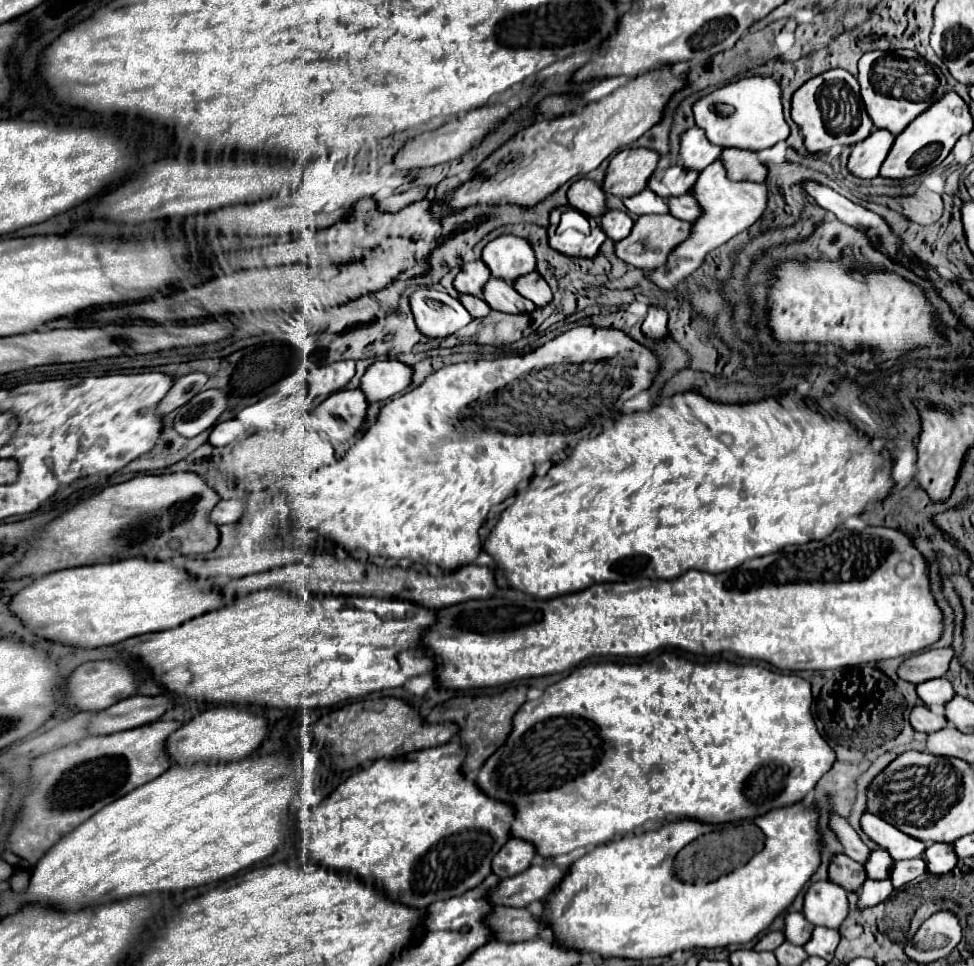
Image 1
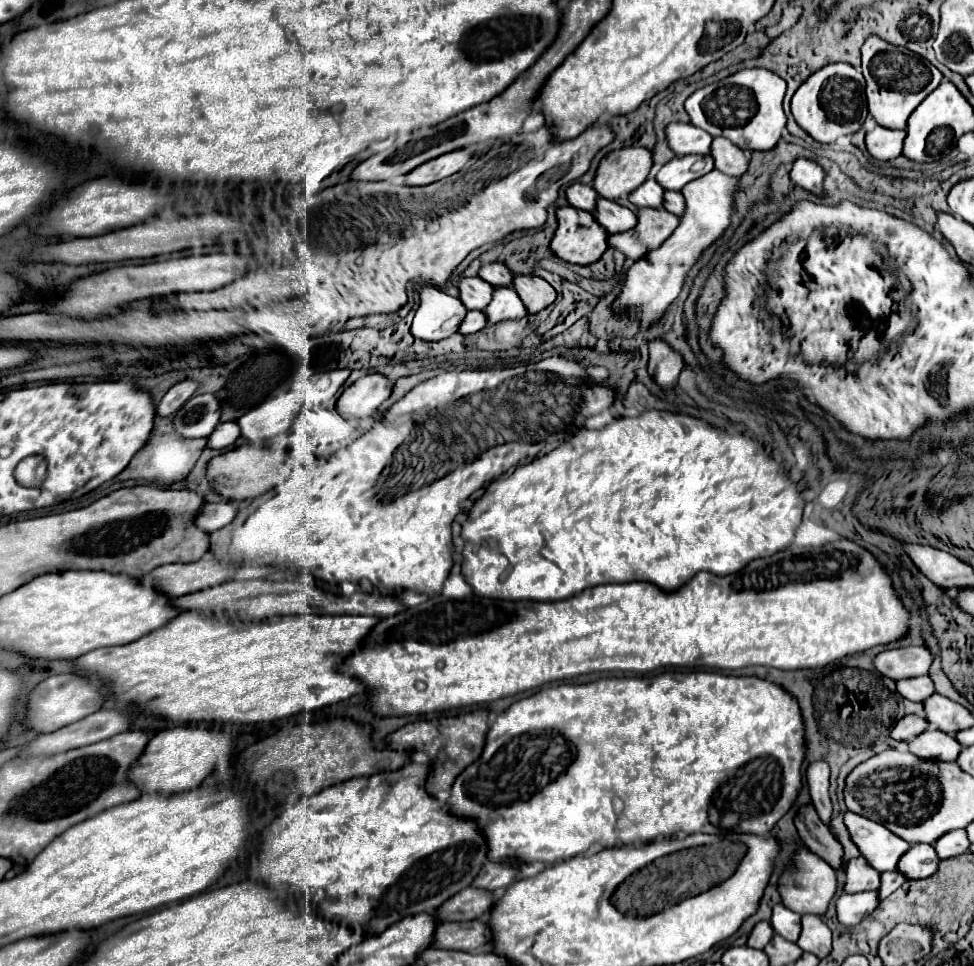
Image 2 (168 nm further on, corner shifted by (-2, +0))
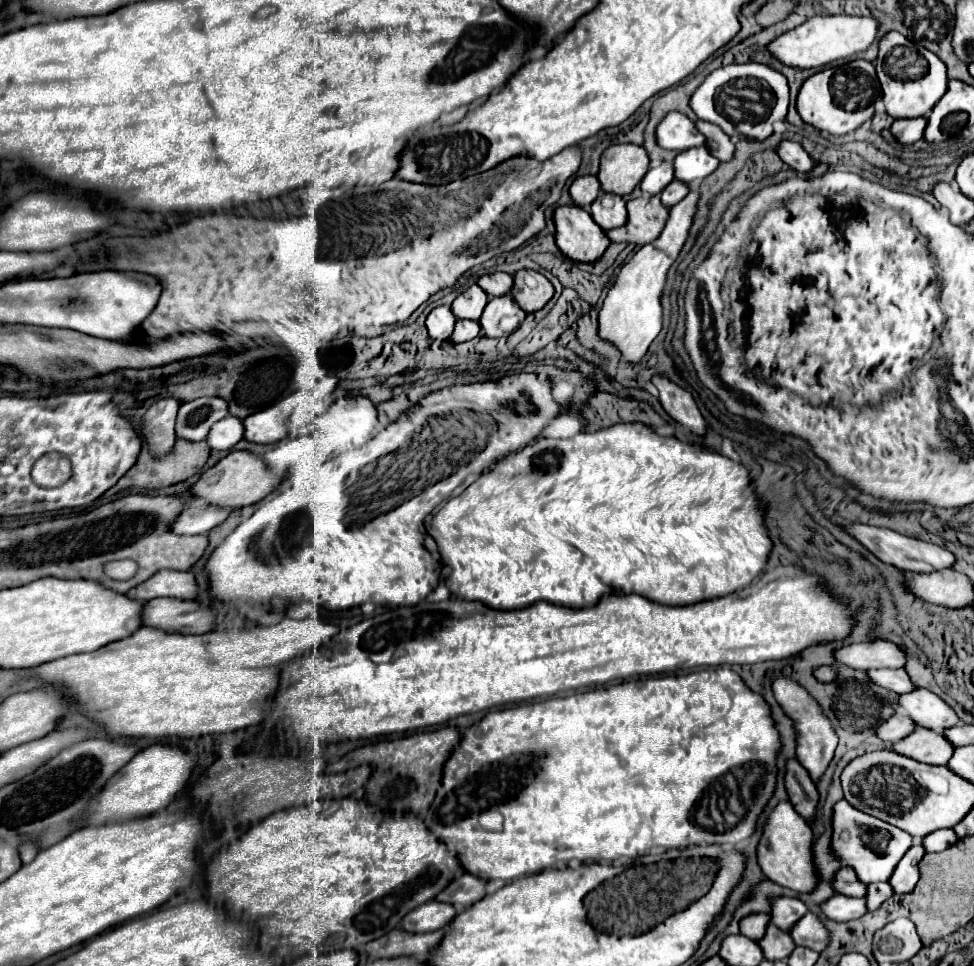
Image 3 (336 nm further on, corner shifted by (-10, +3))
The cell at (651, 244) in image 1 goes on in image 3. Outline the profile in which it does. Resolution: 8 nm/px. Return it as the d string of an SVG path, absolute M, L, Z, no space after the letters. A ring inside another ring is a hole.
M642 194L628 202L628 224L622 228L608 230L606 236L612 242L626 242L644 246L660 236L664 224L668 222L670 210L660 202L660 196Z

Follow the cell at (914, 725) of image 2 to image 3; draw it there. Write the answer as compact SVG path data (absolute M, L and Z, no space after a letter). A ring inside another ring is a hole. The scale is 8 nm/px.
M896 712L892 718L888 718L888 722L884 722L880 728L878 728L878 736L884 740L884 742L898 742L902 740L904 736L912 734L912 730L916 728L916 722L904 714L904 712Z

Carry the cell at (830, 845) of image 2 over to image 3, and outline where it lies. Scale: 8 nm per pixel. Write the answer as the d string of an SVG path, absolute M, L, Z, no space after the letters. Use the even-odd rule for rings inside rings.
M788 760L786 766L786 788L790 794L790 804L794 810L806 820L812 822L816 818L818 808L818 790L810 780L808 772L798 764L798 760Z

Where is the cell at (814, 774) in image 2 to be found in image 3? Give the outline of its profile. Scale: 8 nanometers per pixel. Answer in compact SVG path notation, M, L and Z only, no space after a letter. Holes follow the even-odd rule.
M778 678L772 682L772 690L774 690L774 696L776 700L782 704L782 708L786 710L788 716L792 716L796 720L796 730L798 730L798 762L808 770L808 774L812 776L812 780L818 784L822 774L826 772L828 764L832 762L834 758L834 750L836 750L836 744L838 744L838 736L836 732L832 730L832 724L830 720L822 714L822 708L814 702L814 698L804 690L800 688L794 680L786 680L786 678Z

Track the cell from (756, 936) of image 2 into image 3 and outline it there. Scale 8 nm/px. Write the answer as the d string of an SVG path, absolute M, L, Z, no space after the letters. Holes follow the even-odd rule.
M752 914L752 916L748 916L748 918L744 918L740 922L740 932L744 936L748 936L750 940L758 942L758 940L764 938L764 932L766 932L768 924L770 924L770 916L768 914Z

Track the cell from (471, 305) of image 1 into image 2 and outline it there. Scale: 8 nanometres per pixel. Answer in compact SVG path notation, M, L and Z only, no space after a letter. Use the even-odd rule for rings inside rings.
M468 311L468 315L464 317L458 333L462 333L462 335L472 335L472 333L484 329L484 327L486 327L484 313L482 313L482 311Z

